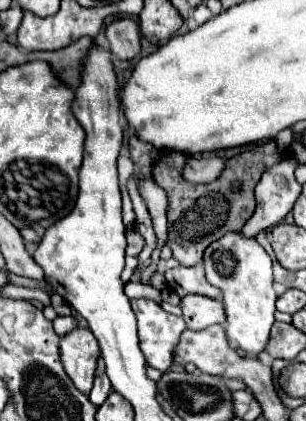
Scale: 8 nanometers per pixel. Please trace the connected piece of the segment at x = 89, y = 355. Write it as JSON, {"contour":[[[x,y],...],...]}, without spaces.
{"contour":[[[78,327],[60,341],[60,361],[64,365],[64,371],[76,389],[84,395],[88,395],[92,389],[98,355],[100,349],[90,329]]]}

